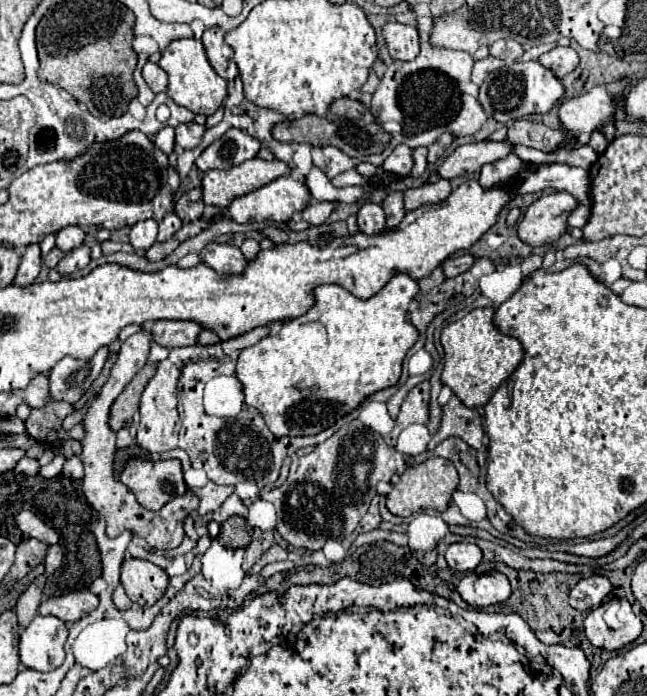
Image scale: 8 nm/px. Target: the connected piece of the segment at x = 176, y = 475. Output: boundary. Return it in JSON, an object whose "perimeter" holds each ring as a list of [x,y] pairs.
{"perimeter":[[[131,459],[125,465],[119,481],[129,487],[139,505],[151,511],[161,509],[173,497],[183,495],[187,491],[179,459],[169,461]]]}

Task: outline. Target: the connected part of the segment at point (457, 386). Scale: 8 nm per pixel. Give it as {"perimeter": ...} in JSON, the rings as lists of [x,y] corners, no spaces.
{"perimeter":[[[491,307],[473,309],[463,319],[447,325],[441,331],[441,345],[445,351],[441,383],[447,385],[465,407],[483,407],[523,359],[521,343],[513,337],[499,333],[491,323],[491,317]]]}

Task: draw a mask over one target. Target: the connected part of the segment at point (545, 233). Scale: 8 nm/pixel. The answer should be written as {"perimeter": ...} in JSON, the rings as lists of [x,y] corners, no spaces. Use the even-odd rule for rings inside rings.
{"perimeter":[[[569,193],[543,195],[519,221],[519,239],[531,247],[557,241],[567,231],[567,217],[579,203]]]}

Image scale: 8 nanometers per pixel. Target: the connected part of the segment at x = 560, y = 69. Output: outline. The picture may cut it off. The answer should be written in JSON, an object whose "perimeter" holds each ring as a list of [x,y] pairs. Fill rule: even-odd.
{"perimeter":[[[555,47],[537,59],[543,67],[551,69],[557,79],[565,77],[579,65],[579,55],[571,47]]]}

